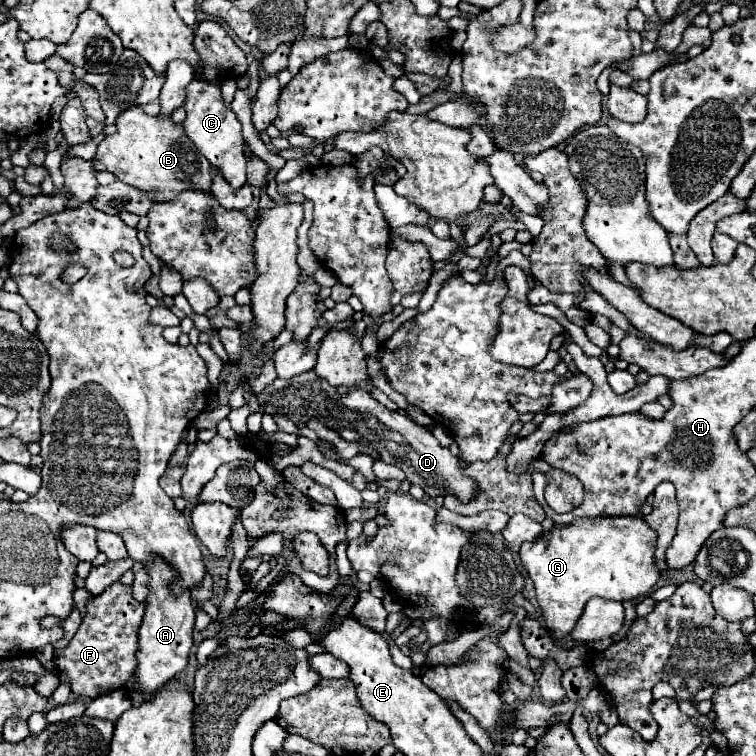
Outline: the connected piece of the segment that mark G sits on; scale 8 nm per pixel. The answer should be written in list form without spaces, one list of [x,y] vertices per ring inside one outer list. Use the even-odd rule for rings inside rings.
[[[660,483],[654,491],[652,513],[644,515],[644,519],[638,515],[576,517],[567,525],[555,525],[552,531],[542,533],[534,541],[522,543],[520,561],[534,581],[536,599],[548,629],[556,637],[570,635],[584,605],[592,597],[606,597],[624,603],[650,593],[660,579],[660,571],[668,571],[664,553],[676,535],[676,523],[676,489],[672,483]],[[654,551],[658,567],[654,567]]]

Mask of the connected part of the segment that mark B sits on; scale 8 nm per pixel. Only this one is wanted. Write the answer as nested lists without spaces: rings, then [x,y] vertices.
[[[130,107],[118,117],[116,127],[118,131],[114,135],[108,135],[98,143],[94,157],[96,171],[114,173],[126,185],[148,193],[154,203],[168,203],[186,189],[210,193],[212,165],[196,151],[182,125],[172,123],[172,119],[150,117],[142,111],[142,107]]]

